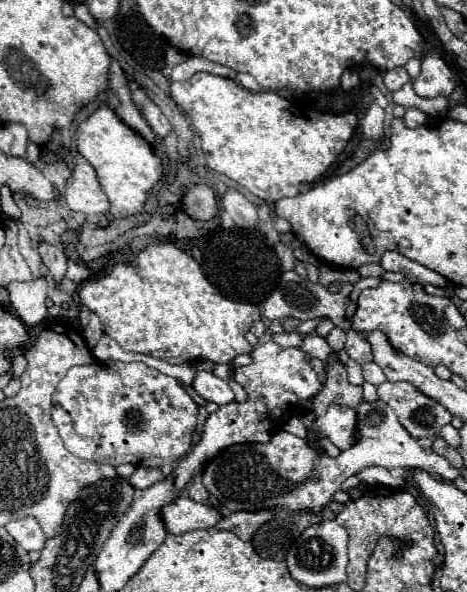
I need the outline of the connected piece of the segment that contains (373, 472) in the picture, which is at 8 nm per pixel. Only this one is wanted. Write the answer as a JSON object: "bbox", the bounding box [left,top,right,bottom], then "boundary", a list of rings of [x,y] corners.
{"bbox":[357,466,405,488],"boundary":[[[369,466],[367,470],[361,470],[359,474],[357,474],[357,478],[361,480],[361,482],[367,482],[367,484],[383,484],[383,486],[393,486],[393,488],[397,488],[397,486],[403,486],[405,484],[405,480],[403,478],[393,478],[391,474],[389,474],[389,470],[387,468],[381,468],[381,466]]]}

